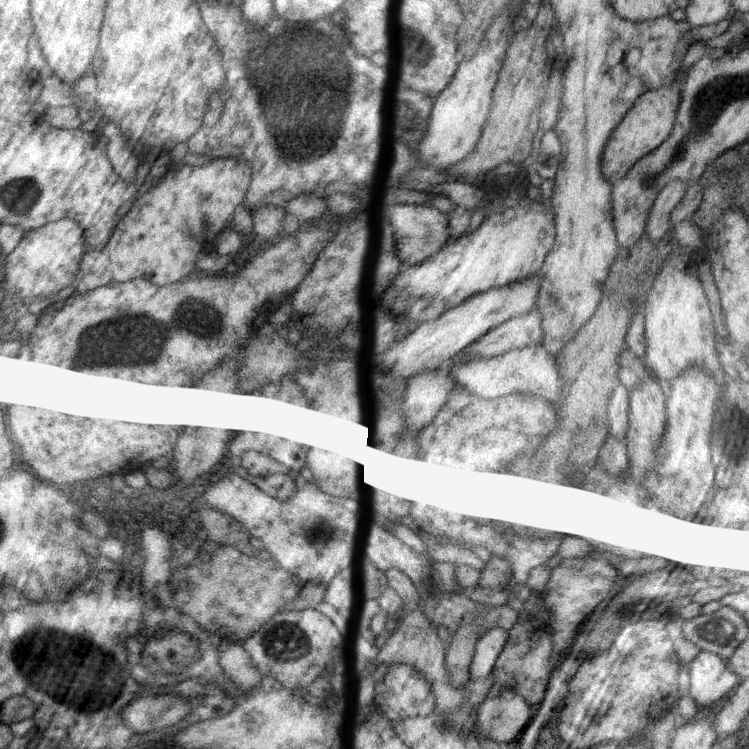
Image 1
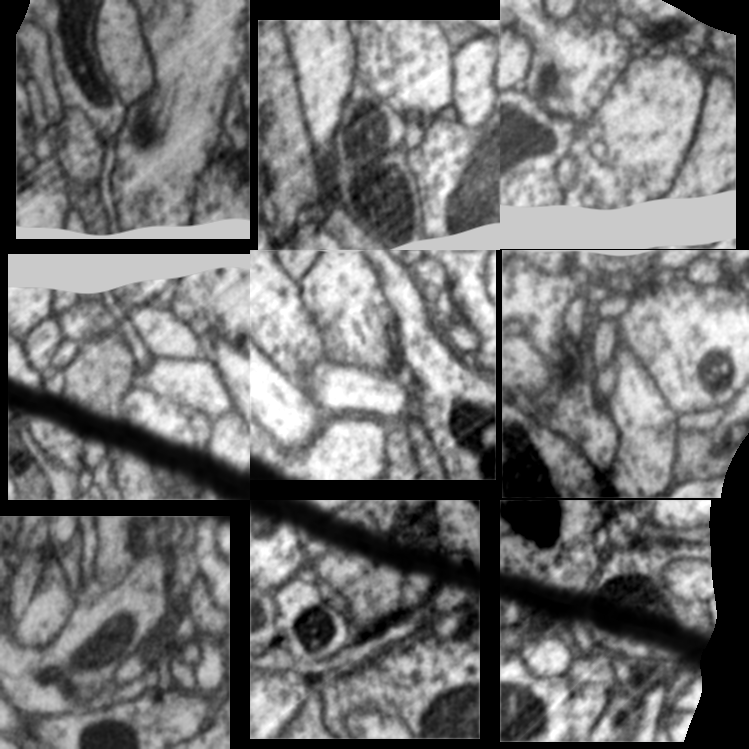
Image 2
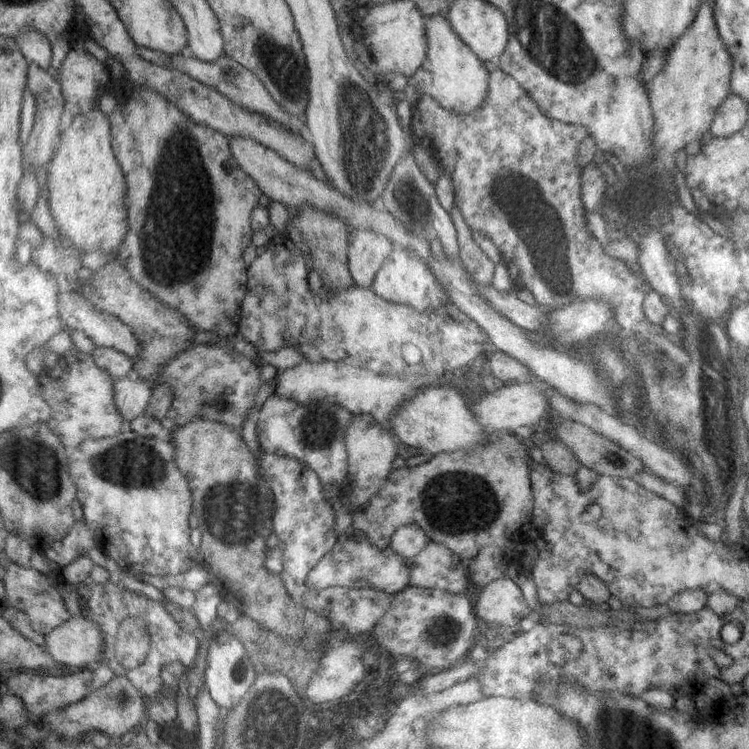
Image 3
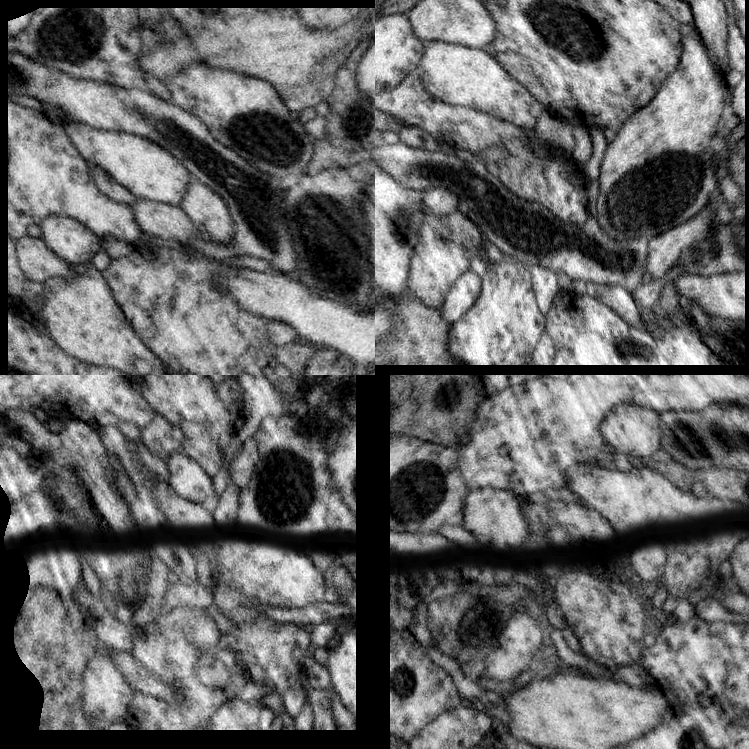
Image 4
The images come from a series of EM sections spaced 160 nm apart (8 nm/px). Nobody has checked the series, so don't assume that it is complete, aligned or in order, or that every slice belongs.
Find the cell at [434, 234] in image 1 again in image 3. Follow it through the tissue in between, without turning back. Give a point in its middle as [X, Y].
[365, 251]

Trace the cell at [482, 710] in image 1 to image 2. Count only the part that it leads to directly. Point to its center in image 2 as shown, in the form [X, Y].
[51, 603]

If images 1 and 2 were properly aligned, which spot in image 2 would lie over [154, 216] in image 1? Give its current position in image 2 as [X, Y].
[566, 352]

